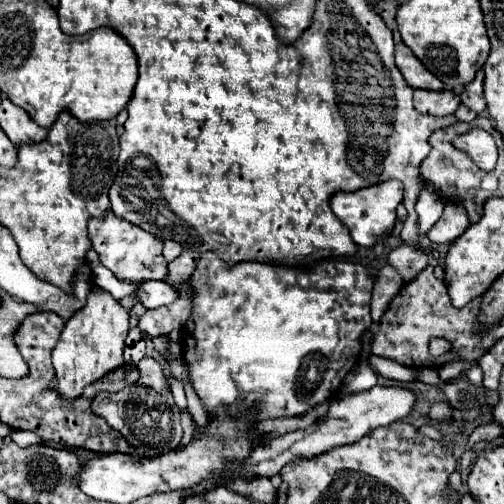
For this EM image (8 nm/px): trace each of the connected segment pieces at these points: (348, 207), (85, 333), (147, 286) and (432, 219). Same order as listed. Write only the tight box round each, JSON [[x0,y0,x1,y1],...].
[[330,181,402,247],[52,287,130,399],[138,281,178,309],[416,187,444,237]]

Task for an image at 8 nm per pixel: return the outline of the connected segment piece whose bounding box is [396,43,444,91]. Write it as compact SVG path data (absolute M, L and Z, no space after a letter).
M404 43L396 45L396 65L410 87L414 89L430 89L430 91L444 91L444 85L436 75L432 75L414 55L408 51Z

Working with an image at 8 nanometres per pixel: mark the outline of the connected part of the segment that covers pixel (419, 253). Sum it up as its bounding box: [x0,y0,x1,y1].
[388,243,428,283]

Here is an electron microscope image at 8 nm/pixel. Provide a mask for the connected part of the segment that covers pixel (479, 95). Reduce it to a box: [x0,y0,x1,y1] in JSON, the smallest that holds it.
[460,69,486,113]

